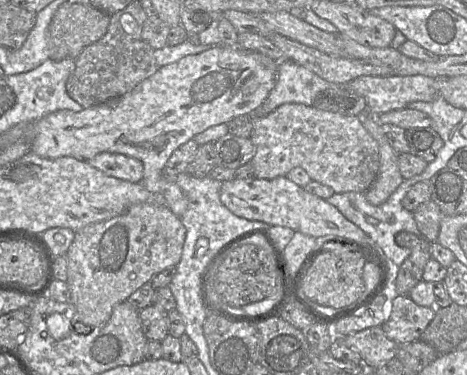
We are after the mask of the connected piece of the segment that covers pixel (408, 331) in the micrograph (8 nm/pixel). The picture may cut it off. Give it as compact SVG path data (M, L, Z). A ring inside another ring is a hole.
M396 294L389 318L382 328L400 346L419 340L436 314L436 307L416 304L408 295Z

